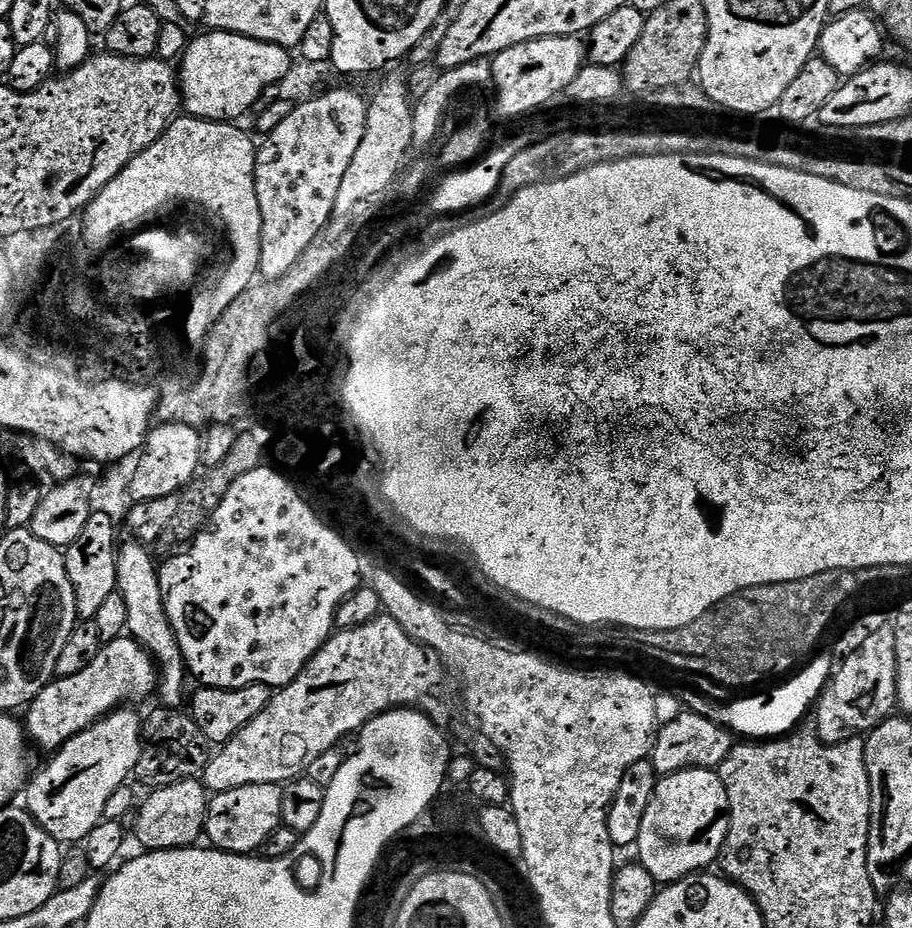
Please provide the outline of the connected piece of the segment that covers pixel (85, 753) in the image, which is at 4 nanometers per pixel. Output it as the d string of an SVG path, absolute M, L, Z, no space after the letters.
M128 710L109 712L97 724L71 736L27 785L28 813L62 846L87 841L88 835L104 819L110 794L135 773L142 747L142 716L124 711Z

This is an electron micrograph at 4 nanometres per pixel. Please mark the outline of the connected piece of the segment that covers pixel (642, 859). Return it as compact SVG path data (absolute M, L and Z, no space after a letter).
M687 768L657 779L654 798L642 818L642 834L634 848L640 851L639 863L661 885L667 886L697 872L711 869L730 830L730 798L719 771Z

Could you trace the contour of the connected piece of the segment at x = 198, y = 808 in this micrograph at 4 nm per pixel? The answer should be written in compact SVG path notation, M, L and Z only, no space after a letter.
M199 779L183 780L147 794L148 801L139 805L134 816L141 849L164 852L168 848L191 848L199 841L196 840L199 836L201 839L205 835L204 823L208 820L210 793Z

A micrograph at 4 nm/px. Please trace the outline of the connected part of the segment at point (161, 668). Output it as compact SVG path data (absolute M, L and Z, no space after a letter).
M139 542L131 543L119 549L116 579L117 589L122 598L126 598L127 635L139 642L158 665L159 703L166 708L180 708L183 700L185 703L186 693L189 691L190 673L187 664L184 663L182 650L178 646L178 638L170 626L170 618L166 614L160 585L160 569L157 561L152 561L152 556L148 553L151 551L145 545Z

